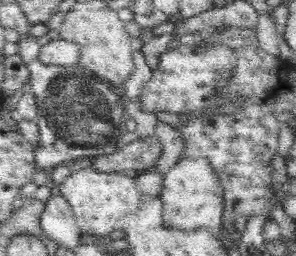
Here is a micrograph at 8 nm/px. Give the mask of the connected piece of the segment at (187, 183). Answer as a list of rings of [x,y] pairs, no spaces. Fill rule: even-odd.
[[[204,156],[180,157],[166,172],[160,197],[163,201],[162,217],[169,228],[206,228],[215,236],[220,236],[223,229],[224,188],[218,172],[215,172],[213,165]]]

